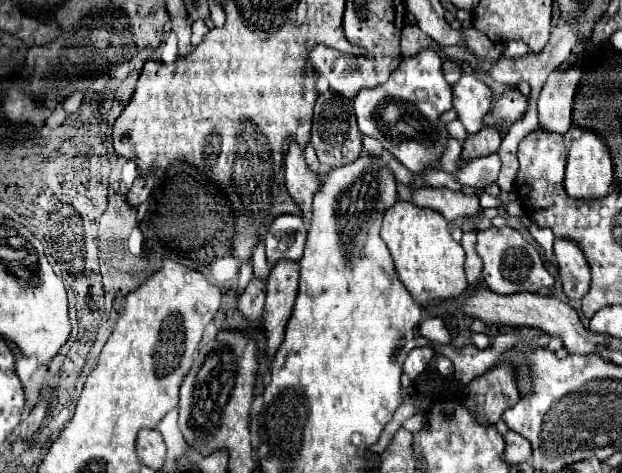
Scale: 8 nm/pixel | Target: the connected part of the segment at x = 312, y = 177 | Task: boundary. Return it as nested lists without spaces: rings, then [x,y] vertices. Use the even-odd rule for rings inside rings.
[[[291,143],[289,153],[285,155],[285,187],[287,193],[301,209],[301,219],[309,223],[311,219],[311,199],[319,189],[319,175],[307,169],[303,159],[303,149],[297,143]]]

